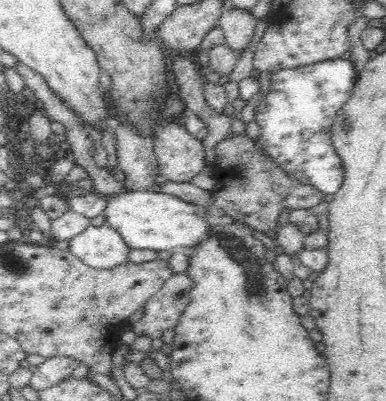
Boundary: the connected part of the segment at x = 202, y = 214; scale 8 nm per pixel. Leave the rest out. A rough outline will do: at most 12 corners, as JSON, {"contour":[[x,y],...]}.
{"contour":[[171,195],[107,198],[106,224],[131,249],[199,246],[206,208]]}

